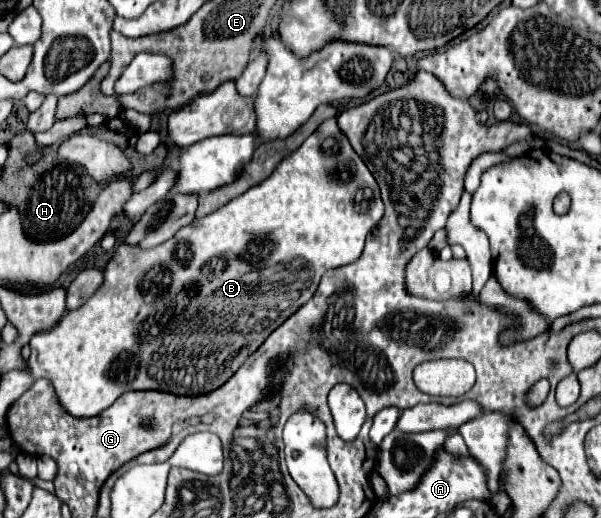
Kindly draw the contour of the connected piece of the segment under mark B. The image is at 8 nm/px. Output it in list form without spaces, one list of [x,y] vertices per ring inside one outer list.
[[[335,118],[325,120],[323,126],[329,126],[329,128],[321,126],[317,132],[313,132],[291,156],[287,156],[275,168],[275,172],[267,180],[263,180],[255,188],[249,188],[247,194],[241,194],[239,198],[227,202],[223,208],[183,226],[171,240],[151,250],[121,242],[103,270],[103,284],[101,288],[95,290],[95,296],[91,296],[91,300],[87,300],[75,312],[67,312],[51,330],[37,332],[32,336],[29,342],[31,354],[26,360],[25,369],[25,372],[31,376],[31,380],[33,380],[33,372],[39,372],[41,378],[51,380],[61,404],[67,408],[71,416],[77,416],[77,418],[97,416],[99,412],[109,408],[121,394],[129,390],[163,390],[163,392],[173,392],[183,396],[195,396],[195,394],[211,392],[221,384],[225,384],[237,372],[237,368],[267,340],[267,336],[273,330],[277,330],[289,316],[293,316],[303,304],[307,304],[315,296],[319,280],[327,270],[351,264],[361,256],[367,234],[377,226],[377,222],[383,216],[383,202],[381,202],[379,186],[375,178],[371,176],[363,160],[357,156],[357,152],[351,148],[347,136],[343,136],[343,132],[339,132],[335,124],[337,124]]]

